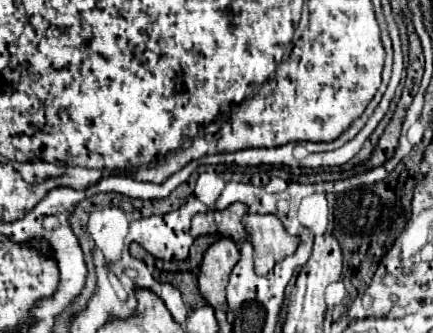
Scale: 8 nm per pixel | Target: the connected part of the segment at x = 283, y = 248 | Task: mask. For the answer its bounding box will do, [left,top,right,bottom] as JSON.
[242,213,301,275]

